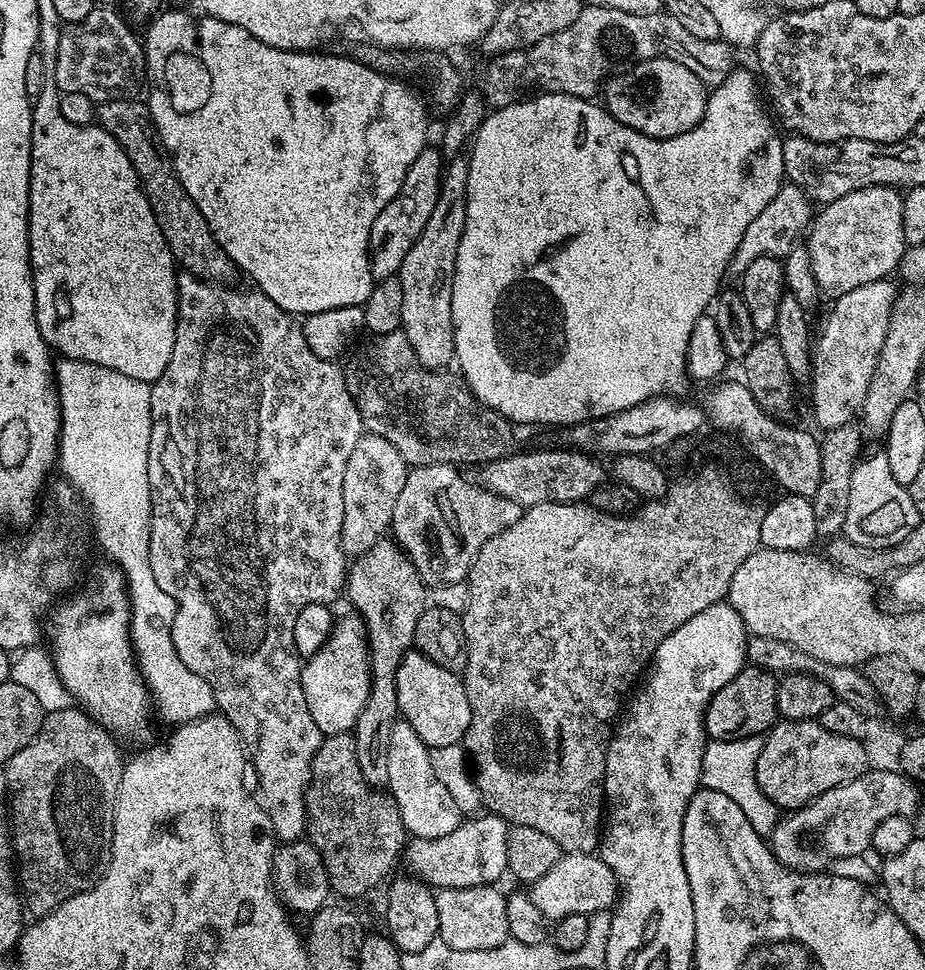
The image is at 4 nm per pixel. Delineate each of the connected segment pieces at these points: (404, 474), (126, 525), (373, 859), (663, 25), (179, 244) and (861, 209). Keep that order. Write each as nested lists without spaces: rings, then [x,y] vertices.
[[[360,435],[358,446],[354,446],[346,462],[346,474],[342,474],[342,550],[345,557],[363,556],[391,529],[394,506],[402,486],[406,486],[409,471],[410,465],[386,438]]]
[[[74,358],[57,359],[54,364],[54,383],[56,386],[56,399],[58,401],[58,468],[64,471],[63,479],[76,489],[81,501],[86,505],[90,513],[90,520],[96,523],[96,532],[94,528],[94,540],[100,543],[100,548],[109,556],[111,563],[119,568],[124,583],[128,590],[128,606],[130,609],[130,646],[136,651],[136,662],[138,670],[144,675],[144,682],[147,691],[156,699],[156,704],[160,707],[160,716],[171,726],[188,724],[192,720],[200,720],[204,716],[213,715],[216,708],[216,699],[210,690],[210,686],[194,670],[186,670],[182,658],[178,658],[178,650],[174,648],[172,641],[172,627],[174,626],[174,616],[176,614],[176,603],[158,582],[154,582],[154,573],[150,571],[150,522],[152,521],[152,487],[148,477],[148,459],[150,458],[150,394],[152,393],[151,383],[147,380],[138,378],[129,378],[126,374],[118,374],[118,370],[110,370],[106,366],[94,366],[94,362],[82,362]]]
[[[349,733],[324,736],[321,739],[318,754],[314,754],[312,781],[308,783],[308,793],[304,801],[308,811],[306,836],[320,851],[320,857],[326,866],[328,887],[335,895],[337,892],[348,900],[356,900],[359,896],[366,895],[371,888],[378,887],[380,883],[383,885],[393,875],[392,867],[398,862],[401,863],[406,847],[404,823],[391,795],[370,787],[362,778],[362,770],[358,770],[356,741]]]
[[[590,5],[581,7],[574,26],[558,30],[558,34],[550,34],[550,38],[542,38],[542,42],[529,48],[518,48],[514,52],[491,57],[484,68],[478,91],[492,110],[515,104],[518,94],[527,93],[524,92],[527,88],[532,94],[557,92],[592,98],[595,92],[597,95],[601,91],[606,77],[613,70],[654,58],[682,62],[682,66],[686,66],[686,70],[690,70],[690,74],[694,74],[705,86],[715,86],[734,70],[732,55],[734,49],[731,44],[721,39],[694,38],[694,34],[689,34],[663,10],[639,16],[624,10]]]
[[[140,98],[107,100],[95,109],[95,119],[100,127],[105,128],[119,142],[122,150],[126,152],[126,158],[130,158],[142,190],[150,202],[150,210],[154,210],[154,218],[162,230],[162,238],[166,238],[177,265],[200,280],[235,281],[232,279],[238,276],[236,264],[228,257],[226,250],[222,250],[206,218],[202,218],[202,210],[194,206],[194,198],[186,194],[176,171],[172,169],[172,161],[169,160],[160,135],[152,125],[152,115],[147,103]]]
[[[869,186],[854,190],[842,198],[834,198],[815,213],[806,232],[806,247],[809,252],[810,270],[817,280],[819,291],[828,298],[850,294],[866,282],[878,282],[891,277],[899,269],[900,259],[904,257],[906,245],[902,230],[903,195],[897,189],[886,186]]]

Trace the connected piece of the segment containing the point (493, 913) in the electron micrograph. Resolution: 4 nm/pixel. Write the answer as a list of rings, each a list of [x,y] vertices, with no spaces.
[[[482,884],[473,888],[439,889],[436,892],[439,940],[446,942],[446,946],[454,946],[454,950],[494,950],[494,946],[502,946],[502,942],[509,940],[506,926],[506,896],[503,891],[500,893],[498,888]]]

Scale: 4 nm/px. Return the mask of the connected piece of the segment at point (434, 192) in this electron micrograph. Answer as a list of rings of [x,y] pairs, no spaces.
[[[426,146],[418,158],[414,158],[414,166],[406,170],[406,178],[402,178],[402,186],[398,194],[374,218],[374,226],[370,226],[368,239],[368,265],[372,271],[373,281],[385,280],[397,275],[406,254],[410,254],[410,246],[418,242],[418,234],[426,227],[430,213],[434,210],[434,202],[438,202],[440,193],[440,175],[444,173],[446,160],[441,156],[439,147]]]

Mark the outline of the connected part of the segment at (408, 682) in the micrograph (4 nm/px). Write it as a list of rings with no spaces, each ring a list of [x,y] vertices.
[[[415,650],[398,662],[398,706],[402,719],[414,726],[414,734],[429,750],[461,743],[470,726],[470,698],[466,698],[463,679]]]

